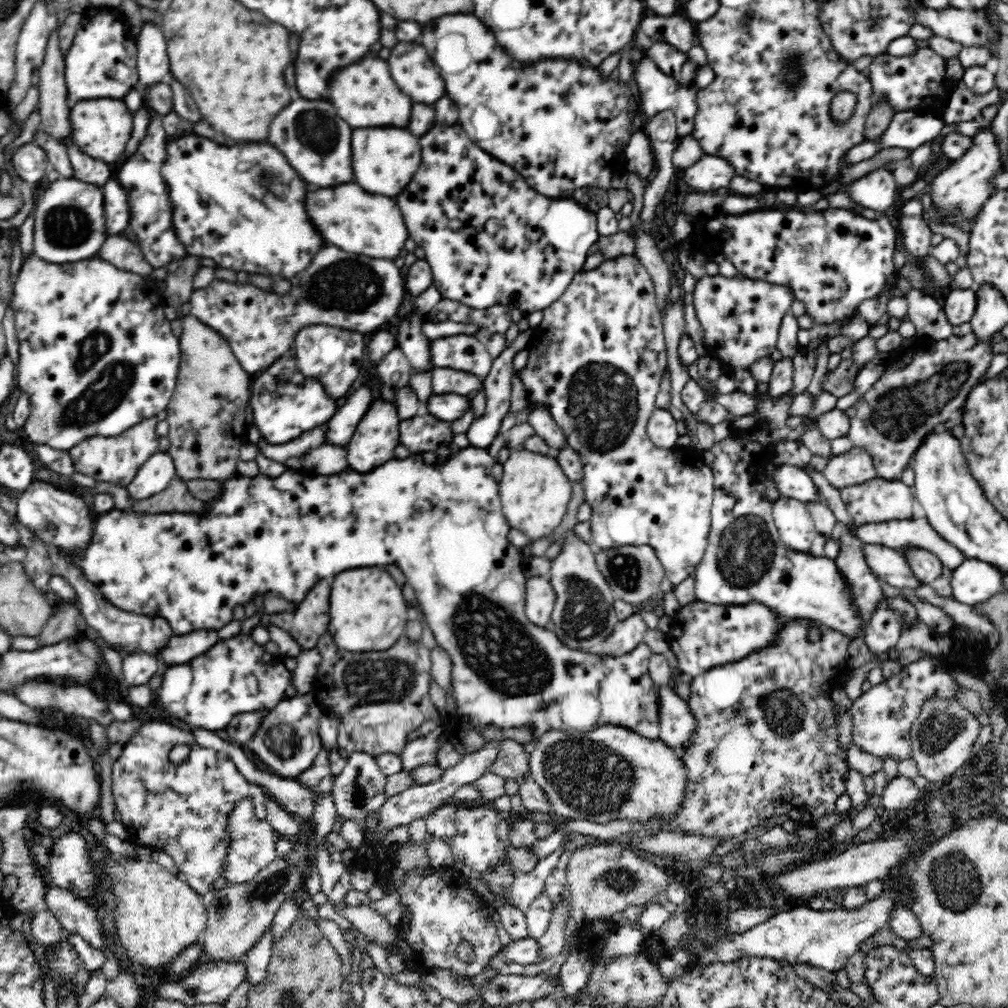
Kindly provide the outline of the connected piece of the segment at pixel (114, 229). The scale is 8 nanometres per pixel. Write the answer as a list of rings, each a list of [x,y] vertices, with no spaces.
[[[114,178],[102,186],[102,191],[108,236],[124,234],[132,218],[128,192]]]

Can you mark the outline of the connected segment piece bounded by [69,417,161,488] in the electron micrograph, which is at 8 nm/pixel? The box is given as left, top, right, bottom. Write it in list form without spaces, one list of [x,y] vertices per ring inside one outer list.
[[[156,417],[144,419],[115,437],[90,437],[70,450],[74,468],[77,472],[92,476],[101,482],[115,482],[122,488],[132,482],[140,466],[159,453],[160,435],[156,432]]]

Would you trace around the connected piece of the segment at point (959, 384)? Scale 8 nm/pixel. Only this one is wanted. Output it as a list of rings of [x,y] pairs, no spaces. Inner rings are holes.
[[[969,333],[958,337],[955,335],[944,340],[922,340],[910,344],[899,351],[894,358],[884,366],[880,378],[858,398],[858,400],[844,410],[850,419],[847,437],[852,440],[854,447],[868,452],[873,460],[876,476],[892,480],[901,474],[908,464],[908,460],[916,454],[922,446],[922,441],[934,430],[950,418],[952,411],[958,410],[965,402],[976,380],[986,372],[992,360],[992,342],[980,343],[976,335]]]

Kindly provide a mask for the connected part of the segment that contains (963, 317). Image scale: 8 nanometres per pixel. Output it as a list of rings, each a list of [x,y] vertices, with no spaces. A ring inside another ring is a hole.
[[[975,287],[962,290],[951,288],[945,298],[944,313],[953,326],[962,323],[971,323],[978,306],[977,291]]]

